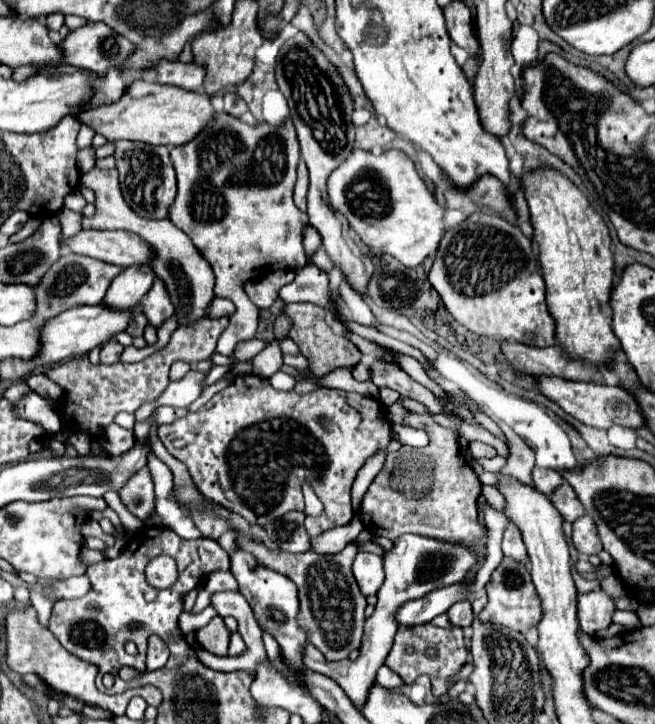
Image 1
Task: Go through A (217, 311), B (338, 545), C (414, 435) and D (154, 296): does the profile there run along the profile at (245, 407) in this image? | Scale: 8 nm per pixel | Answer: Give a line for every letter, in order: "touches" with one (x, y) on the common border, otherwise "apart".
A: apart
B: touches (333, 528)
C: touches (391, 431)
D: apart

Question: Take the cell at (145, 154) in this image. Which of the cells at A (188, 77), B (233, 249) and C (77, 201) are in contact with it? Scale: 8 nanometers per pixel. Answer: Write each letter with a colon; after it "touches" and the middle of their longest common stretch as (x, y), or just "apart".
A: apart
B: touches (176, 180)
C: apart

